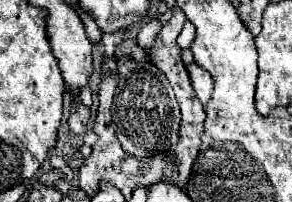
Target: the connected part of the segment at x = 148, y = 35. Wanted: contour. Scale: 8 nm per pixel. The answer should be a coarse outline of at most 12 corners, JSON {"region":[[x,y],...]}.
{"region":[[158,19],[146,21],[136,37],[140,47],[150,47],[160,31]]}

